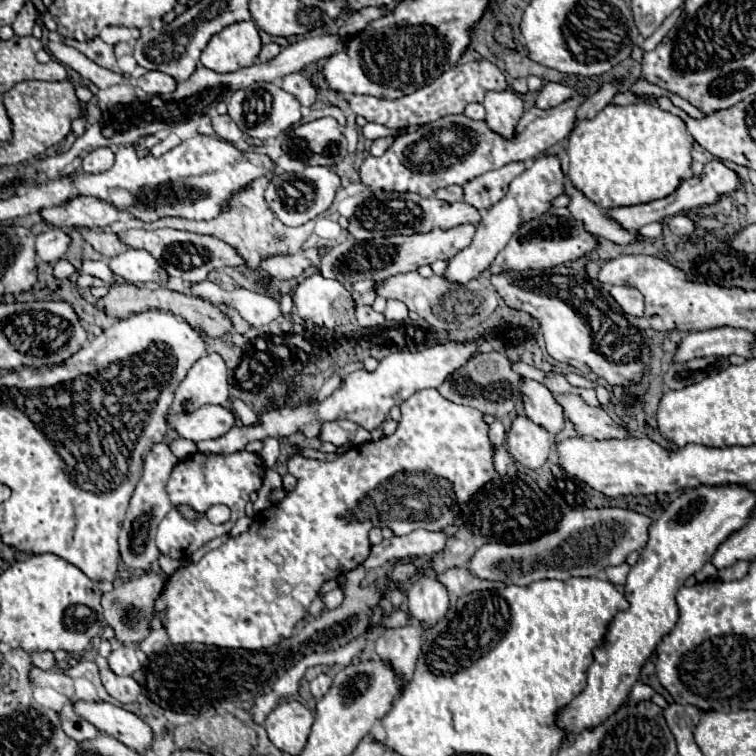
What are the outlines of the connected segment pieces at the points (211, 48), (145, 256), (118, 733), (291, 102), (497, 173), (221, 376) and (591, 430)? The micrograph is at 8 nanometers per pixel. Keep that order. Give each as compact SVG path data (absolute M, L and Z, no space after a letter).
M239 21L213 35L201 53L201 63L217 73L231 73L255 63L261 37L253 21Z
M131 249L109 259L109 267L115 275L129 283L165 283L169 279L165 269L157 265L157 259L151 253L139 249Z
M75 701L73 711L95 729L115 737L127 747L143 753L151 747L153 731L135 713L107 701Z
M273 83L261 85L261 89L265 89L273 97L271 113L267 113L265 117L255 113L253 89L239 89L229 99L229 117L237 123L237 127L245 135L259 139L277 137L283 131L287 131L291 125L301 121L301 105L291 93L283 91Z
M509 163L501 169L487 171L485 175L475 177L473 181L469 181L463 187L465 203L473 205L475 209L489 209L491 205L501 201L501 197L507 193L509 183L513 181L513 177L521 175L523 171L525 171L523 163Z
M207 353L203 355L179 383L171 413L195 411L205 403L219 403L231 407L229 389L227 389L227 367L221 355Z
M557 395L565 417L575 423L581 437L591 439L625 439L627 429L615 423L601 407L589 407L579 395Z

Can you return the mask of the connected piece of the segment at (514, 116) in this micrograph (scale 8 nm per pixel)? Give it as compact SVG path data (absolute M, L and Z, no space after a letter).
M511 89L505 91L489 91L483 101L487 109L487 125L501 133L505 139L515 135L515 125L523 115L523 101Z

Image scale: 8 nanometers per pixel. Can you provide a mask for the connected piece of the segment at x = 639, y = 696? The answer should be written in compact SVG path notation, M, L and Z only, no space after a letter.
M637 681L635 685L633 685L633 691L631 691L631 695L629 695L629 703L639 703L639 701L643 701L643 699L651 699L655 695L655 691L653 691L653 687L649 687L649 685L645 685L643 681Z

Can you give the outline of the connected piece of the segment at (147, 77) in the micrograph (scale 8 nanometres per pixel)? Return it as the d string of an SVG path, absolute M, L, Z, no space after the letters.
M147 71L143 77L137 79L137 85L151 95L163 95L163 93L171 93L175 89L175 79L169 77L167 73L161 71Z

